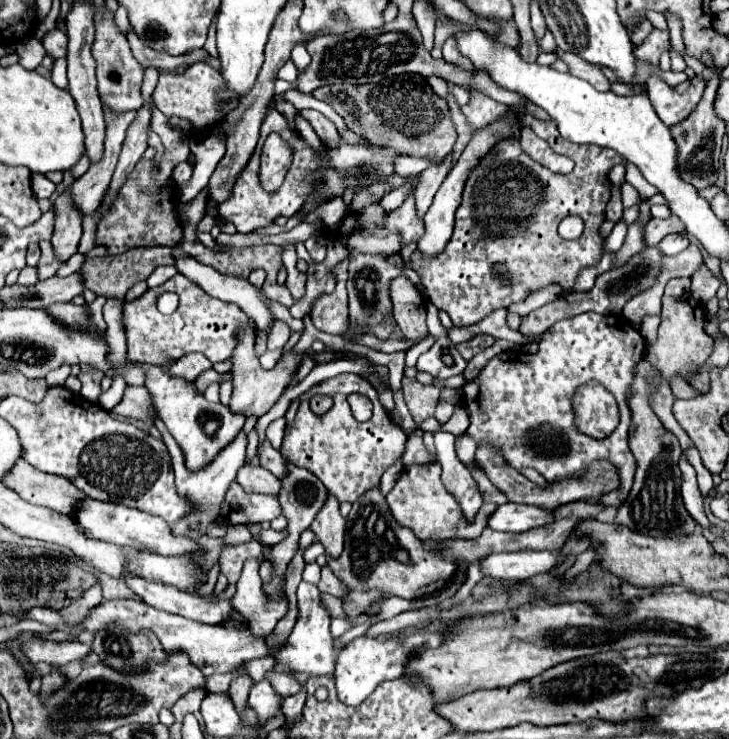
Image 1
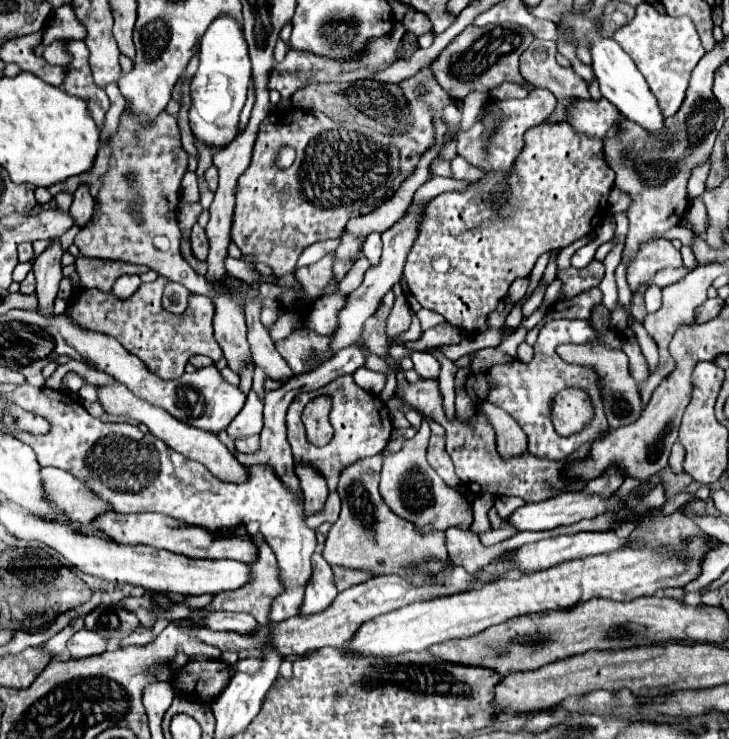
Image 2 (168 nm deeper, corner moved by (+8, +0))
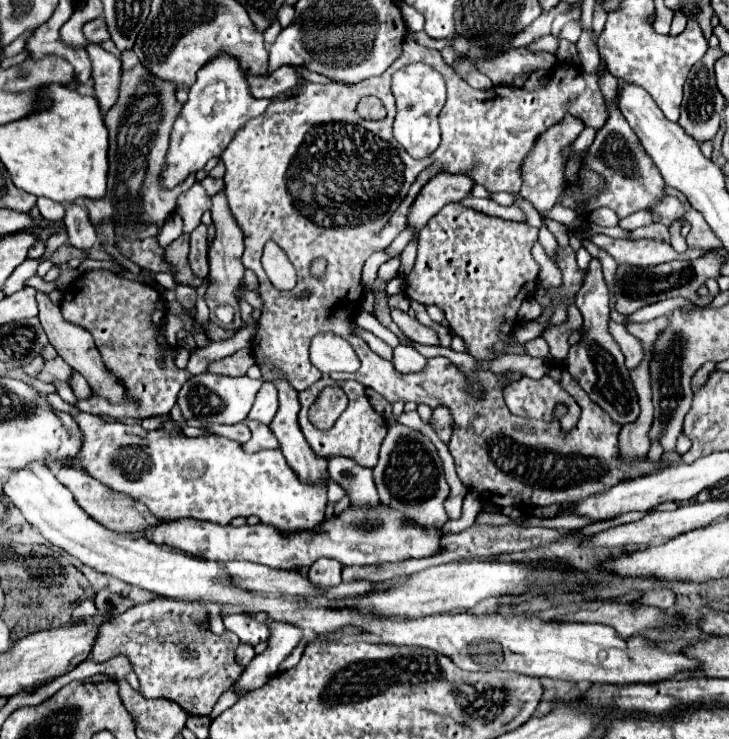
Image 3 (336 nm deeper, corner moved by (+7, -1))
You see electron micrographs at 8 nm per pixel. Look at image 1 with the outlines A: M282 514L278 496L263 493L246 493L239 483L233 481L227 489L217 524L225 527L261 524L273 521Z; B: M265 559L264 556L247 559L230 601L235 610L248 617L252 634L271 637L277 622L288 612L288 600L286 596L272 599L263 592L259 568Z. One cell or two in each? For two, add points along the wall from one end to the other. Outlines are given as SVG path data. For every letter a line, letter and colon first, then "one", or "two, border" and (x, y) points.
A: one
B: one

